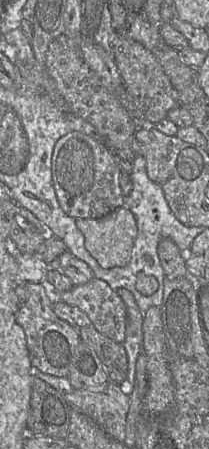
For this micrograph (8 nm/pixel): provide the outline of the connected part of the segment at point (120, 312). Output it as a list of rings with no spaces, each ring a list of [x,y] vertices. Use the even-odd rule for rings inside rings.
[[[93,278],[88,283],[74,286],[71,290],[62,293],[52,293],[55,299],[76,306],[92,321],[98,332],[111,340],[123,344],[126,331],[126,306],[118,293],[104,280]]]

